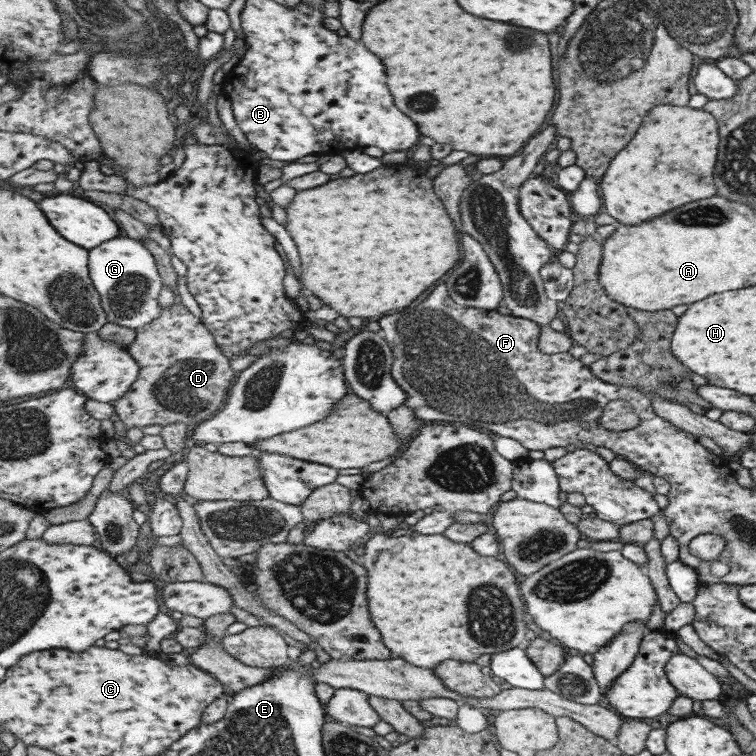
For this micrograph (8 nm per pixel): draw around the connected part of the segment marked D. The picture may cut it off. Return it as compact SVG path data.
M178 300L171 307L162 308L162 316L151 324L137 328L137 340L128 347L129 352L140 364L140 376L133 384L132 390L114 403L101 403L88 399L87 410L99 420L113 420L116 416L126 426L126 436L133 442L141 442L143 426L165 425L183 422L191 430L197 428L204 420L214 417L223 408L223 398L227 390L234 386L235 372L229 364L229 357L223 354L216 341L216 335L202 322L202 318L193 316Z

